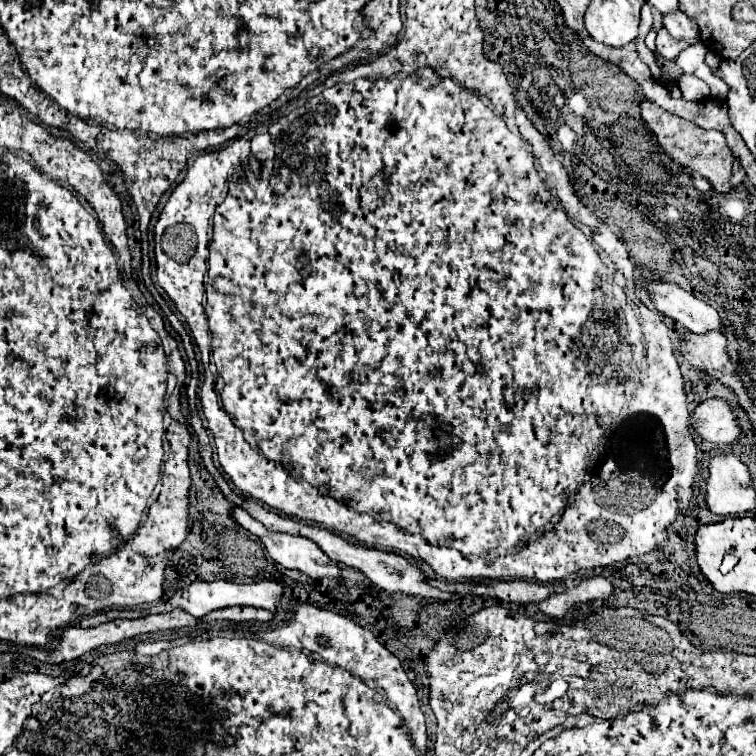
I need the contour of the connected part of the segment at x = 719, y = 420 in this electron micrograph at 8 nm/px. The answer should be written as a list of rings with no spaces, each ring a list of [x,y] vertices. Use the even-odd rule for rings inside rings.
[[[719,398],[701,402],[691,414],[691,428],[707,442],[733,444],[739,438],[741,426],[733,416],[733,408]]]

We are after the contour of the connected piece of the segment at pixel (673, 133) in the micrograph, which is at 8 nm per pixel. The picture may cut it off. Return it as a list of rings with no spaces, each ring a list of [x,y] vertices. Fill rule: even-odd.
[[[641,100],[641,118],[647,124],[647,130],[657,138],[659,148],[681,168],[685,168],[693,178],[701,176],[705,178],[715,192],[729,192],[729,176],[731,176],[731,166],[733,166],[733,156],[729,156],[729,148],[725,148],[725,136],[721,132],[713,130],[703,130],[701,126],[683,120],[675,114],[665,112],[663,108],[655,106],[651,100]]]

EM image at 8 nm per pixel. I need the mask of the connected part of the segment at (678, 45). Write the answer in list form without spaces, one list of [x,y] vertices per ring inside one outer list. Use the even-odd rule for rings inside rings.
[[[661,28],[657,32],[657,54],[661,54],[663,58],[677,58],[677,54],[685,48],[685,42],[683,40],[675,40],[665,28]]]

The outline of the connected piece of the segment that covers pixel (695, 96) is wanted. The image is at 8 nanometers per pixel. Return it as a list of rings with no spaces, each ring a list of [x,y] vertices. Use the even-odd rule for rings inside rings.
[[[681,74],[681,76],[677,76],[675,82],[685,100],[699,102],[703,98],[709,98],[709,86],[703,80],[697,80],[697,76],[693,76],[693,74]]]

